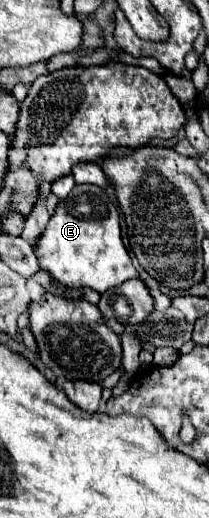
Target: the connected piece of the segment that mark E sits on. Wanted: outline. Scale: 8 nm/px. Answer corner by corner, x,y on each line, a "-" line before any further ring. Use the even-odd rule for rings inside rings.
76,185
72,193
58,203
44,235
38,239
36,257
40,267
64,287
88,287
98,293
138,277
122,243
120,215
120,205
110,189
106,191
98,185

